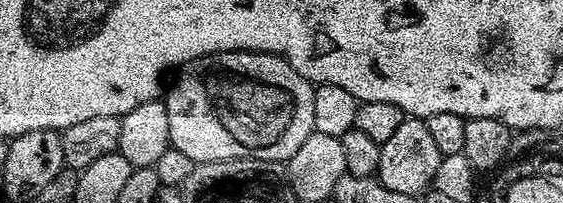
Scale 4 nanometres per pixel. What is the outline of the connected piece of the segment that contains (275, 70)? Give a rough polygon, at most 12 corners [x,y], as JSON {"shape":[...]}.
{"shape":[[220,51],[163,102],[194,164],[289,160],[315,87],[286,59]]}

